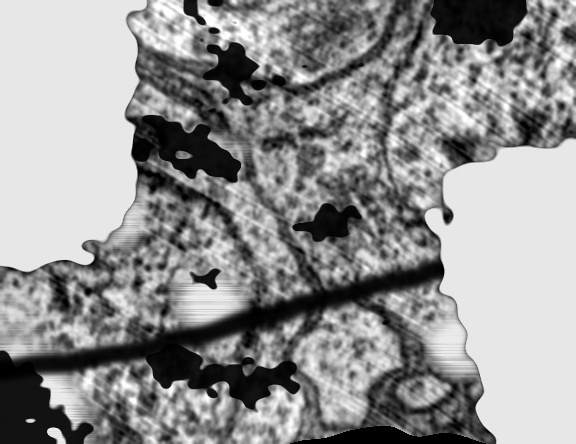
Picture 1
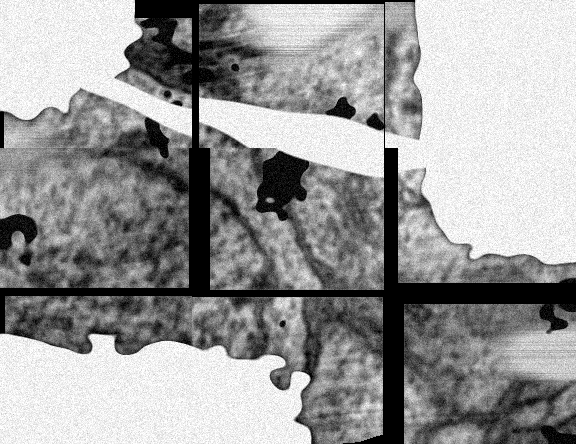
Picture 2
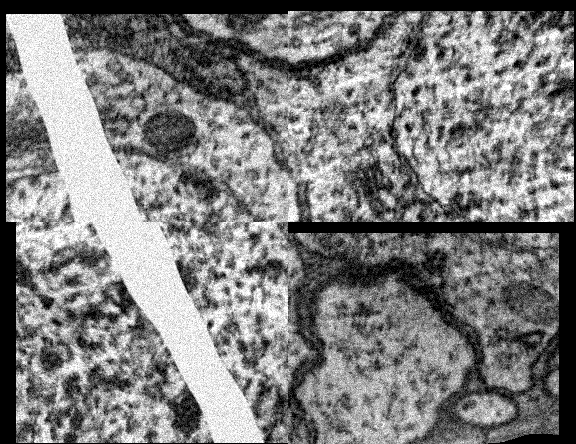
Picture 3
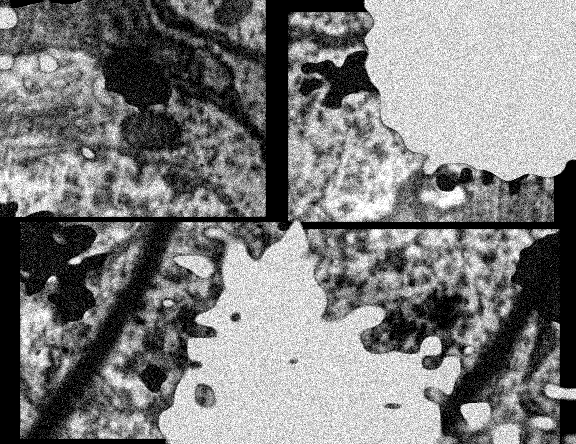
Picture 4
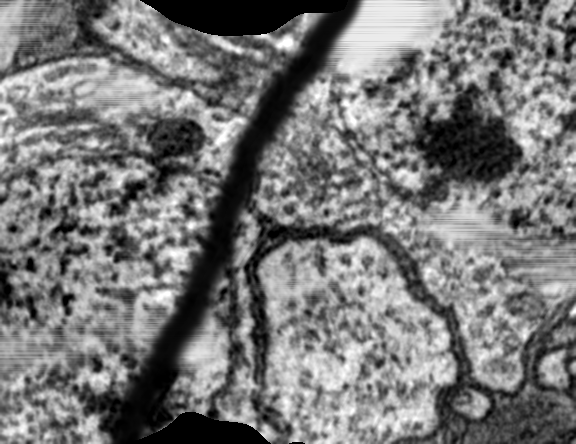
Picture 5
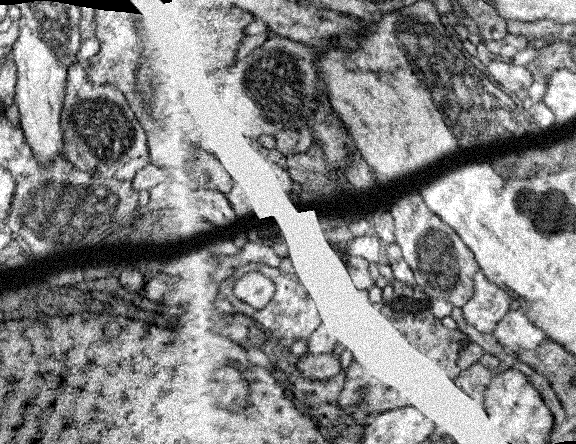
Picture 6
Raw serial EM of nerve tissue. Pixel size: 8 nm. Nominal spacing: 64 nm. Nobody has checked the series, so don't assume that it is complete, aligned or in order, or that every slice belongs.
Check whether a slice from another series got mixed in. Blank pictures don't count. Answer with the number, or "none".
6

